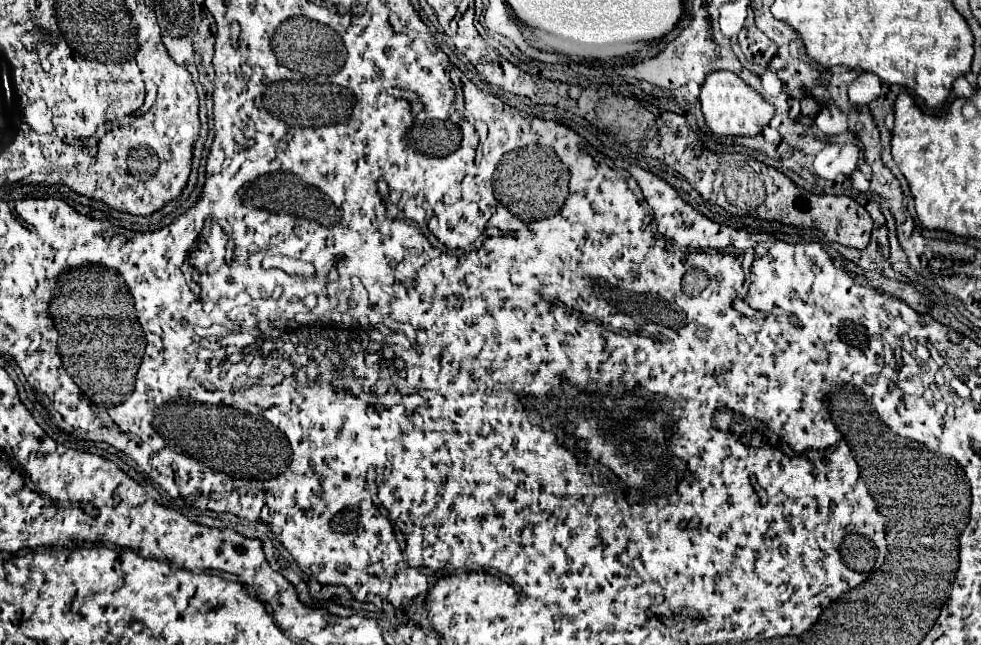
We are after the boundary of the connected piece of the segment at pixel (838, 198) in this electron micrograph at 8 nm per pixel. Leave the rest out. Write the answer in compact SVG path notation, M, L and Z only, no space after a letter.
M813 195L813 221L829 241L853 249L867 247L873 227L865 207L847 195Z

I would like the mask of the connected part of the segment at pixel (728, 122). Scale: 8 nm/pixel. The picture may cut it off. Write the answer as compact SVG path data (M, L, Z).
M715 71L709 73L705 83L701 85L701 107L707 121L707 127L715 135L759 135L761 129L773 119L775 107L761 97L753 87L749 87L741 77L731 71Z

